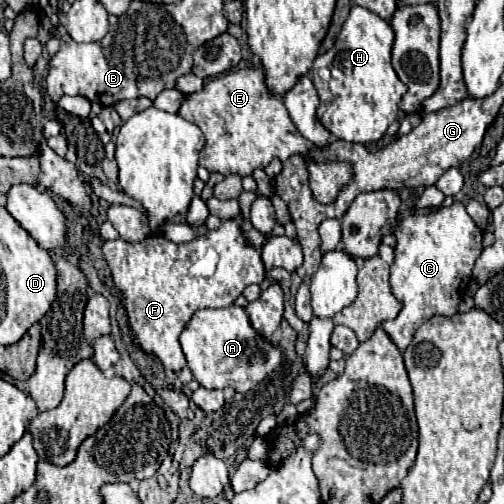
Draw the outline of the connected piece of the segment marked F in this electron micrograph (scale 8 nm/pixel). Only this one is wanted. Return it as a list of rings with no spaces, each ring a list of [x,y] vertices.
[[[240,216],[224,220],[218,230],[186,244],[174,244],[160,234],[150,234],[140,242],[126,242],[122,238],[104,242],[102,252],[112,270],[114,284],[124,294],[136,342],[174,372],[186,366],[178,336],[192,314],[200,308],[232,306],[246,286],[262,284],[264,280],[260,252],[246,244]]]

